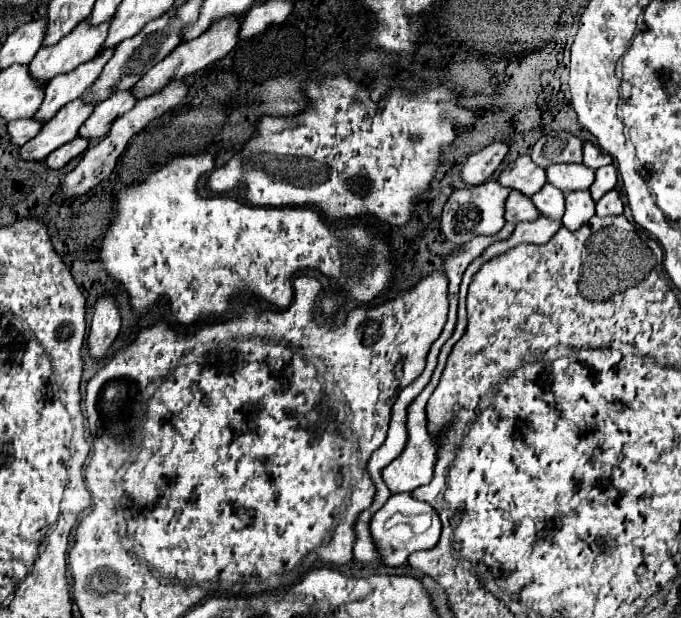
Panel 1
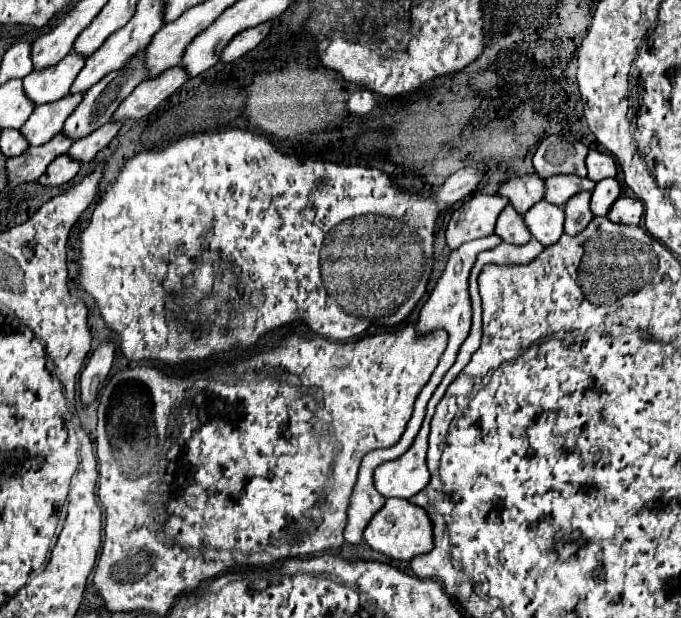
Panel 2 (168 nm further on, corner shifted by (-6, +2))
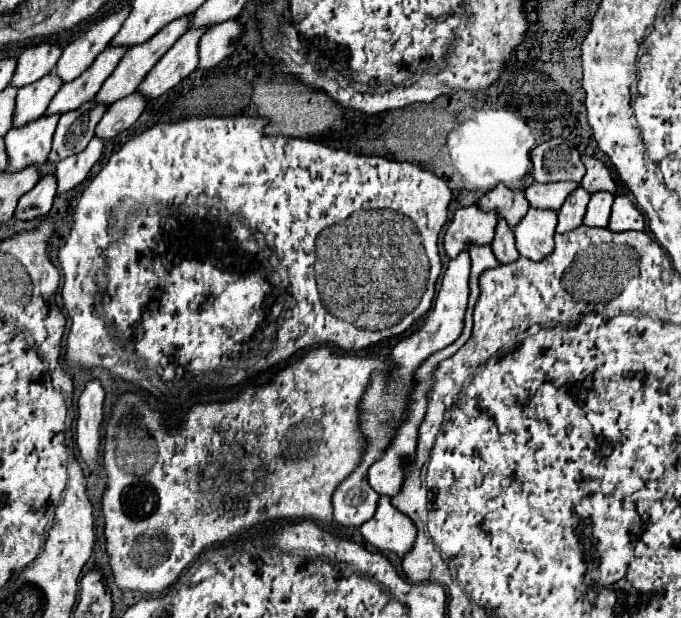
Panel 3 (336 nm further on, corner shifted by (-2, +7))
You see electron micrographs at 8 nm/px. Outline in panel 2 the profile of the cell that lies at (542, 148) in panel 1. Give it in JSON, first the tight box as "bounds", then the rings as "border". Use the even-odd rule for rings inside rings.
{"bounds":[533,136,589,180],"border":[[[549,136],[539,144],[537,154],[533,156],[533,166],[535,166],[535,172],[543,180],[555,174],[575,174],[575,176],[585,178],[587,152],[589,148],[577,142],[575,138]]]}

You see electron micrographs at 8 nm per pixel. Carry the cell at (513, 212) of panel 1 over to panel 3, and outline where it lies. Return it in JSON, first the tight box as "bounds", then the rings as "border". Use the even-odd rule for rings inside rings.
{"bounds":[491,219,519,263],"border":[[[499,219],[491,247],[493,247],[493,253],[497,253],[497,259],[501,259],[501,263],[511,263],[511,261],[519,259],[513,229],[507,225],[505,219]]]}

